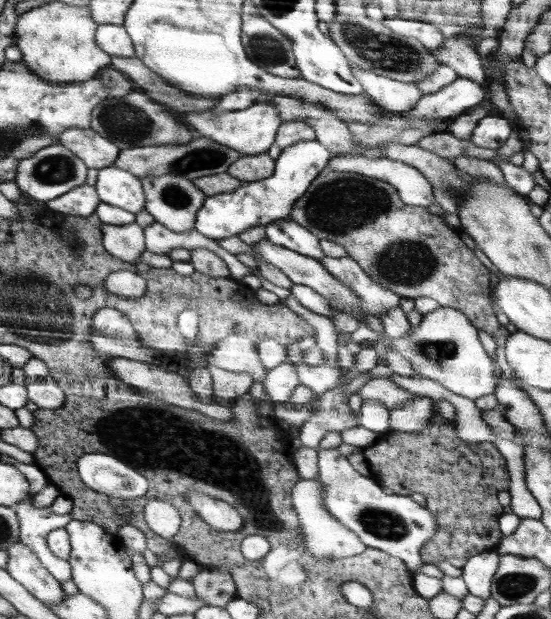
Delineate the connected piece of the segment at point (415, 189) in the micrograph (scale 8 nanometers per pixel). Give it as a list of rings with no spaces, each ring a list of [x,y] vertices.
[[[342,154],[330,158],[326,170],[362,174],[384,180],[396,187],[399,197],[408,206],[421,206],[427,209],[435,203],[432,182],[415,167],[404,162],[386,157],[372,160],[362,154],[356,157]]]

